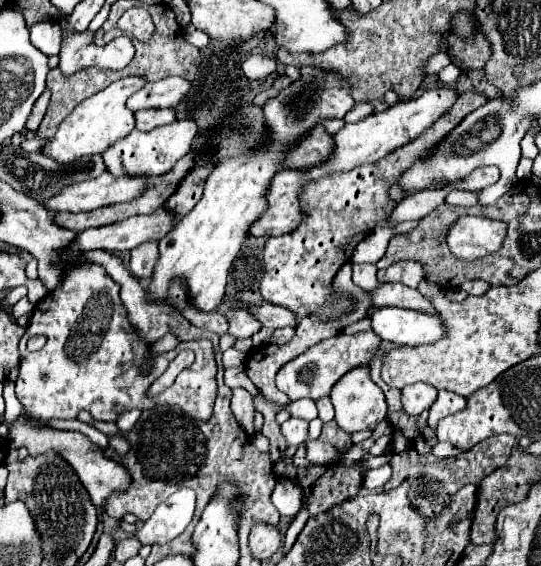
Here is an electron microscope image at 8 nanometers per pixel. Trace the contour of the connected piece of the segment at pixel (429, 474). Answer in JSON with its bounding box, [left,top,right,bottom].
[370,341,517,519]

